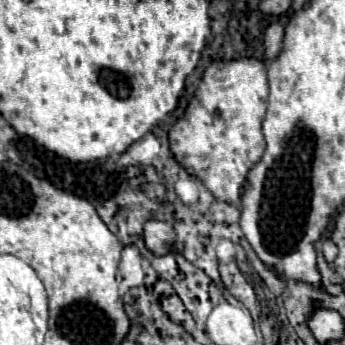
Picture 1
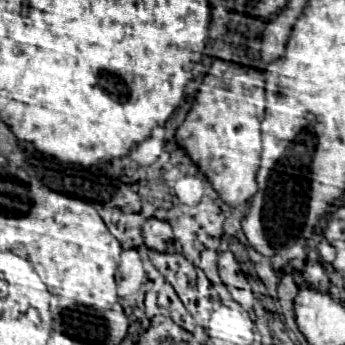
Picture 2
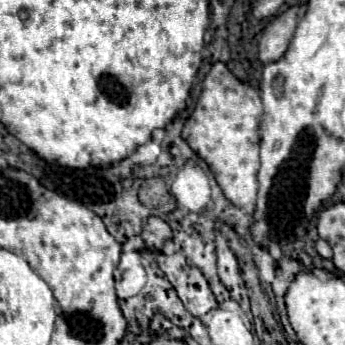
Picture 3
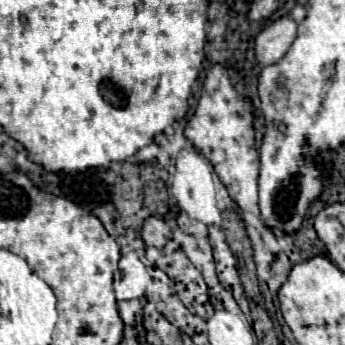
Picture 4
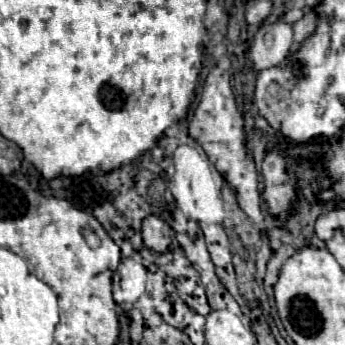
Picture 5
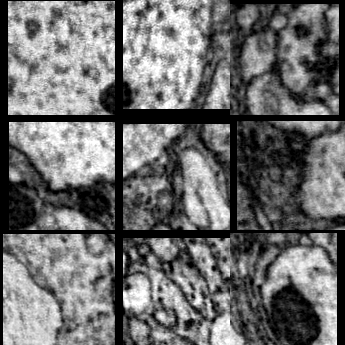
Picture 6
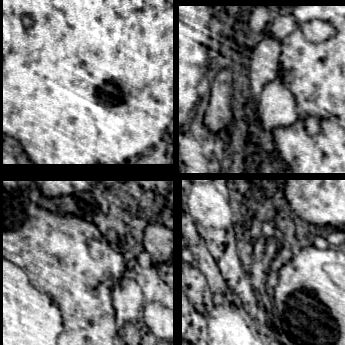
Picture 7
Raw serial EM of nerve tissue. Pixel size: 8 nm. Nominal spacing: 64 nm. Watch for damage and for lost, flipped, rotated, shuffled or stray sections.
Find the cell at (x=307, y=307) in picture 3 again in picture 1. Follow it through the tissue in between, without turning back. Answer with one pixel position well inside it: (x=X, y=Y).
(x=327, y=325)

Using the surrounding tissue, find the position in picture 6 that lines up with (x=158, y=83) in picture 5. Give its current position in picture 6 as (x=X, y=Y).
(x=166, y=76)

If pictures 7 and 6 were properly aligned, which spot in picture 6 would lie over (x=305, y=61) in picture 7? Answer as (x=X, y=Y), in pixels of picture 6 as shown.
(x=293, y=60)

